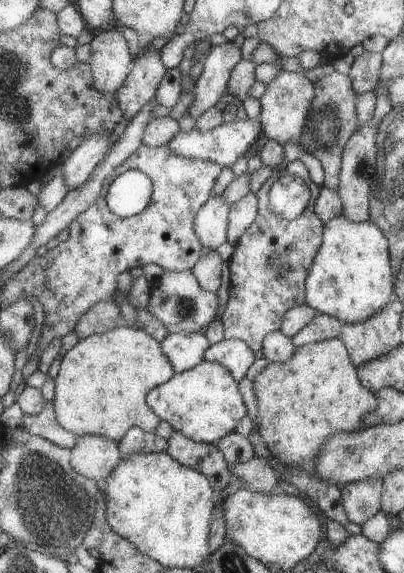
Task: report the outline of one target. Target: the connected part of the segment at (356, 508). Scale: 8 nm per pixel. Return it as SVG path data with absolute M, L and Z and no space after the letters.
M365 478L342 486L341 504L347 520L361 526L377 515L382 491L383 481L379 478Z

